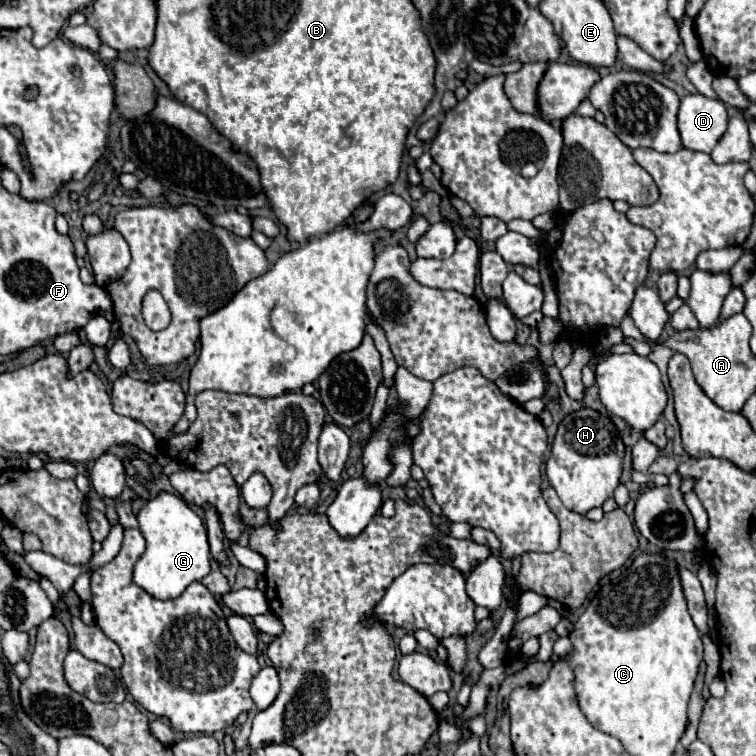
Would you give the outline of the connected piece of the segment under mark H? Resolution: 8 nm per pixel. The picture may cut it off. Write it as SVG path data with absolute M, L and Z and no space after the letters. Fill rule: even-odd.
M582 408L560 422L550 458L546 460L546 476L568 510L586 514L590 508L602 506L604 500L612 496L620 482L622 458L624 442L610 418L600 416L596 410Z

